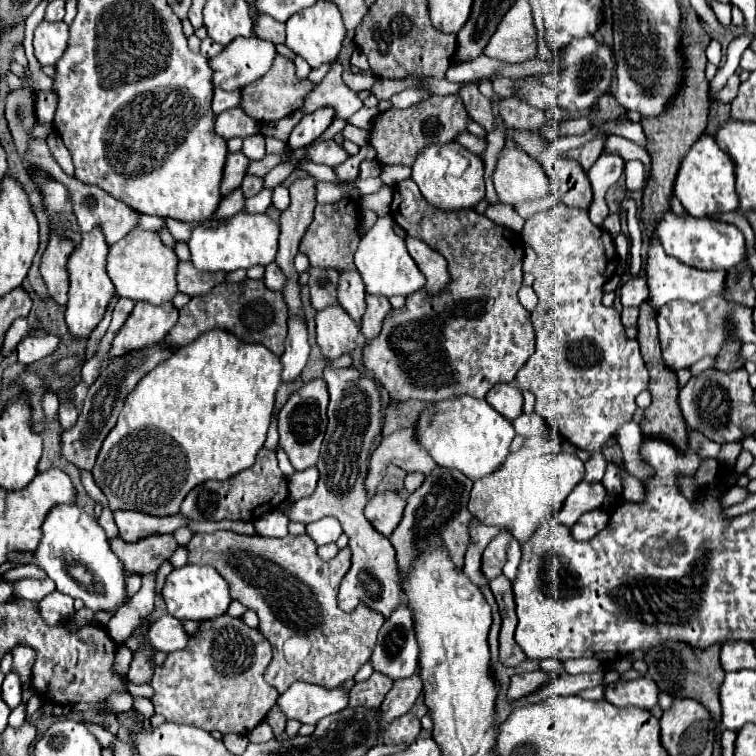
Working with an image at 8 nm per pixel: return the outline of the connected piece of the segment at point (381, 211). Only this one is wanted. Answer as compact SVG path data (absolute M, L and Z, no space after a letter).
M385 186L383 190L375 192L375 194L367 194L367 196L361 196L361 208L367 208L367 210L373 210L377 212L379 216L389 216L389 206L391 206L391 188Z

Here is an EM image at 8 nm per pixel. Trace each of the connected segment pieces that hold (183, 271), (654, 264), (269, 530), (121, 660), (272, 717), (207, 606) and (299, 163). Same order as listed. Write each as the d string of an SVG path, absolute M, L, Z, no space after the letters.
M179 262L177 266L177 286L179 286L179 292L183 294L189 294L189 296L207 294L217 282L219 282L219 276L203 274L201 270L195 270L191 262Z
M653 244L647 252L647 284L651 290L651 304L653 308L661 308L663 304L671 300L689 300L689 302L701 302L711 296L723 296L727 290L727 272L725 270L695 270L677 258L671 258L665 254L665 250L657 244Z
M271 510L263 516L259 516L255 520L255 526L257 526L257 534L259 536L267 536L267 538L283 538L287 536L287 524L289 520L279 512L279 510Z
M125 646L117 650L117 658L115 658L115 670L117 670L119 674L123 674L123 676L127 674L127 666L129 666L129 662L131 662L131 656L133 656L133 652L131 652L131 650L127 650Z
M273 708L271 712L269 712L269 716L265 718L265 722L273 728L273 734L277 736L281 736L283 732L285 732L285 724L287 724L287 718L283 716L283 714L279 714L279 710L277 708Z
M187 564L183 568L175 568L167 576L161 596L167 604L169 614L179 620L211 620L219 614L225 614L227 606L231 602L227 582L217 574L217 570L209 568L209 566L197 566L197 564Z
M295 160L295 168L299 168L299 170L307 170L313 178L317 178L317 180L325 180L325 182L333 182L333 184L337 184L337 180L335 180L335 172L333 172L333 168L329 168L329 166L323 166L323 164L313 164L313 162L305 162L305 160Z

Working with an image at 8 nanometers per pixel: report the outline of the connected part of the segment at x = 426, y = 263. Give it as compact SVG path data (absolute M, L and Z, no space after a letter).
M407 236L407 250L411 254L411 258L417 262L417 266L423 270L427 284L425 290L429 294L439 294L439 288L443 288L447 284L447 262L443 256L435 254L435 250L431 250L423 240Z

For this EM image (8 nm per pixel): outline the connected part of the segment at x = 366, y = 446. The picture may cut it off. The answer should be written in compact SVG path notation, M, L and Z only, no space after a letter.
M327 366L323 378L329 386L329 426L317 460L321 472L315 492L301 500L285 500L279 510L295 522L315 522L321 516L333 516L341 522L343 532L349 536L349 548L353 552L351 568L345 574L339 590L339 608L343 612L353 612L359 602L365 602L373 610L379 610L387 616L401 602L401 584L399 568L395 560L395 550L391 540L377 532L373 524L365 518L363 510L369 500L365 490L365 478L369 472L369 454L373 440L381 434L383 428L383 396L377 388L377 382L355 370L355 368L331 368Z

